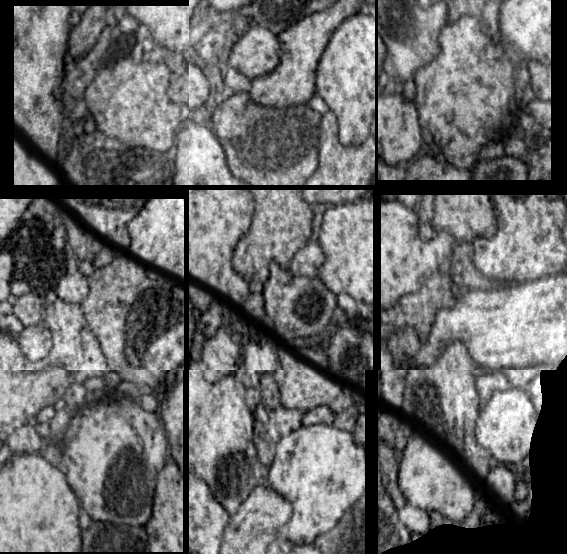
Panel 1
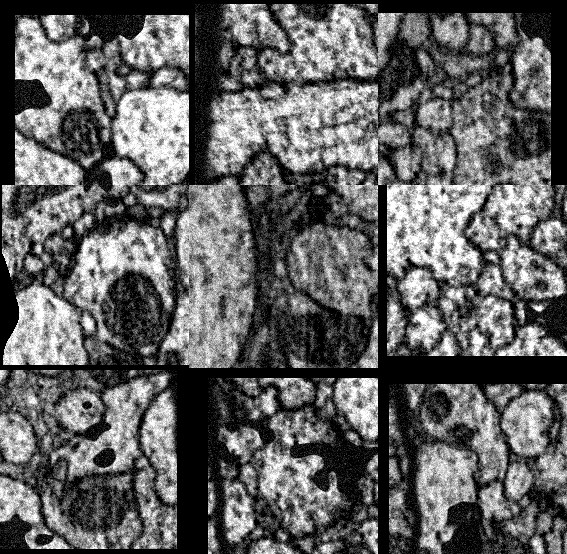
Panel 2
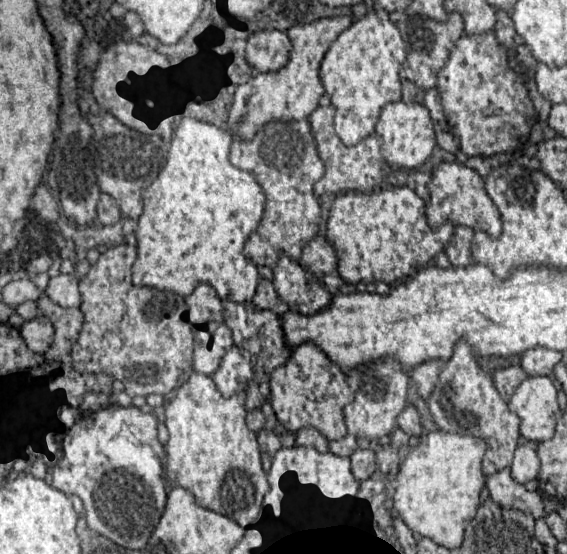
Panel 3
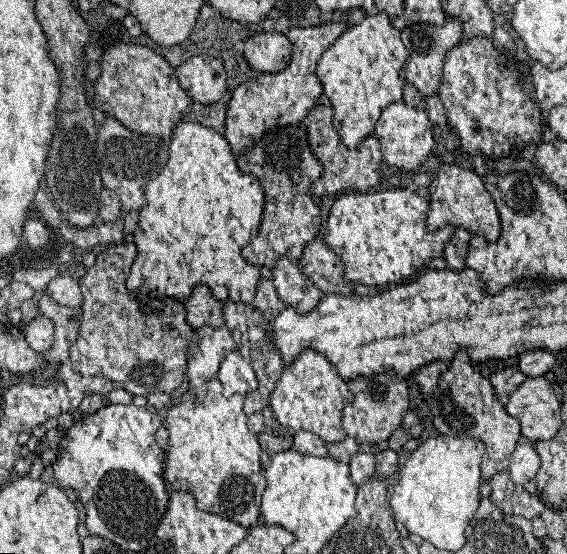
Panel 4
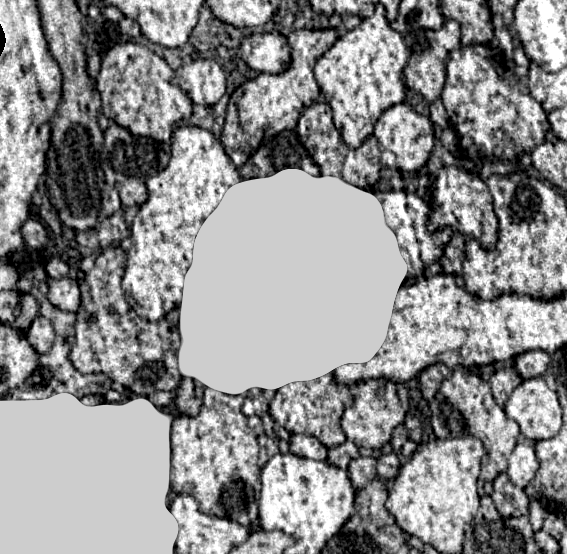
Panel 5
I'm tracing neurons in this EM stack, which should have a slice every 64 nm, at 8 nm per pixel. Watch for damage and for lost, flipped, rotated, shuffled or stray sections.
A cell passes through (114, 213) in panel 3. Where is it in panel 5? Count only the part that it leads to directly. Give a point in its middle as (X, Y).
(111, 204)

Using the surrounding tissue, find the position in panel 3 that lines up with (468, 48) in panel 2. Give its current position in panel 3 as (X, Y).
(96, 221)

